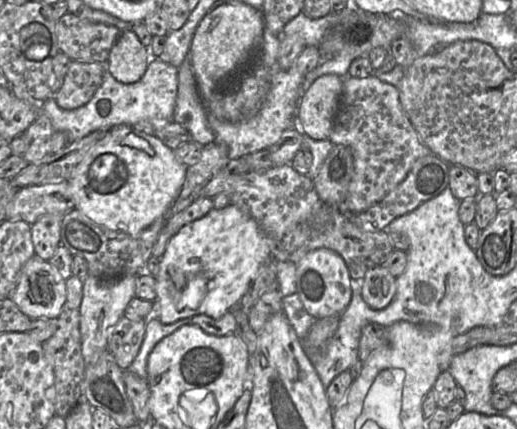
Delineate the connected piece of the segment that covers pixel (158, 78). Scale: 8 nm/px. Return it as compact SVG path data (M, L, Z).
M158 60L150 63L143 77L133 84L117 81L105 65L103 81L87 104L74 110L63 110L54 98L48 98L43 102L41 112L50 119L54 132L65 133L70 143L97 130L109 130L121 124L154 135L156 129L173 122L177 93L178 68L167 62Z

